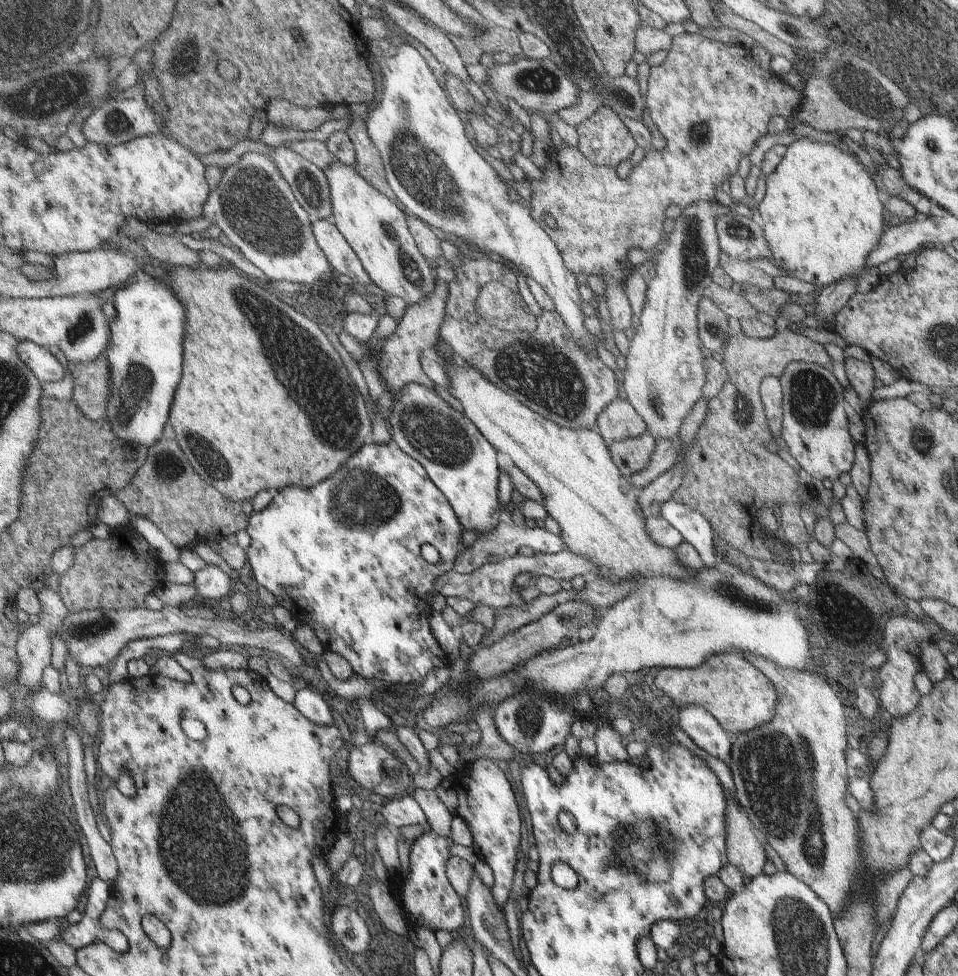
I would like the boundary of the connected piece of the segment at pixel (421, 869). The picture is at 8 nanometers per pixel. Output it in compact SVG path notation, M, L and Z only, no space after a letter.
M423 833L411 846L410 854L410 873L406 880L400 880L398 875L391 878L391 892L394 899L399 903L404 920L408 927L421 926L432 931L434 934L441 929L446 931L457 930L461 928L466 919L469 918L468 903L466 897L460 896L450 885L446 877L446 862L450 860L450 856L454 856L454 846L450 837L438 836L438 834Z

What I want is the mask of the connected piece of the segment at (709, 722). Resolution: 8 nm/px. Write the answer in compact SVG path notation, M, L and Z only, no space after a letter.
M687 703L678 710L679 727L700 749L726 764L730 762L731 743L724 728L701 705Z

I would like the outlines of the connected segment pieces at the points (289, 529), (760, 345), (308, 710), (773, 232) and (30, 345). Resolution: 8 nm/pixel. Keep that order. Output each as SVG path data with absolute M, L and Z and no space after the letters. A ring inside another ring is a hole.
M392 440L387 444L378 445L371 443L364 446L350 458L348 464L334 478L322 482L316 488L292 486L290 490L282 490L266 510L254 514L248 533L253 538L253 543L248 549L249 563L259 585L264 586L276 597L279 597L280 603L286 605L283 600L287 600L289 604L298 609L298 612L310 616L310 618L302 618L302 620L306 620L310 624L318 622L321 627L319 638L325 646L326 652L333 651L342 654L350 662L350 667L355 674L361 675L368 680L372 680L372 678L384 680L388 684L396 684L396 682L410 684L410 682L420 683L420 680L432 668L444 667L446 650L440 646L440 642L438 642L433 632L430 632L428 612L430 612L431 605L426 594L432 592L436 579L442 574L452 571L452 564L454 564L458 552L464 549L464 542L462 542L464 527L462 527L461 520L458 519L452 506L448 503L446 496L430 480L426 470L414 458L405 454ZM426 542L432 544L438 551L440 561L437 564L426 564L426 560L420 556L420 548Z
M789 327L771 339L749 338L743 333L734 333L722 354L722 364L729 378L715 398L707 399L707 419L685 454L686 472L672 500L691 507L706 518L713 533L713 542L722 540L754 559L790 563L767 546L766 536L780 536L786 540L782 528L787 522L780 517L780 511L786 505L798 508L799 479L778 452L767 450L773 434L761 404L759 387L768 376L779 378L792 361L830 365L832 368L832 360L824 345L792 332ZM766 508L773 509L778 518L779 529L773 534L769 534L766 526L762 525L762 514L766 514Z
M299 689L295 706L312 722L320 725L336 725L336 718L328 700L313 689Z
M800 137L786 147L786 153L782 161L774 170L774 173L767 176L766 196L764 196L764 200L760 202L757 208L757 218L759 219L761 228L764 230L764 235L771 252L773 253L772 262L774 265L787 270L790 274L789 276L815 284L816 287L819 287L817 288L818 291L825 288L826 285L832 285L834 282L841 281L843 277L858 275L858 272L860 272L862 266L864 266L864 260L867 260L868 264L869 254L877 248L877 243L881 241L881 235L885 232L884 226L882 226L882 220L884 220L882 212L884 212L884 206L882 206L882 202L880 202L880 198L878 198L878 188L876 188L876 184L870 180L868 172L860 166L860 162L848 152L846 147L841 143L817 142L805 137Z
M26 340L21 342L19 352L43 384L64 380L67 366L58 360L52 348Z

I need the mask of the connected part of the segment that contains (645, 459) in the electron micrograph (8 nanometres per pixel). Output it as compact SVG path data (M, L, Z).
M646 431L640 437L629 437L612 443L609 452L616 467L626 479L631 480L634 473L649 466L656 446L657 441Z

